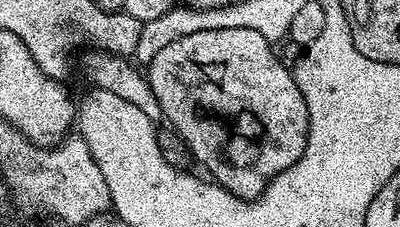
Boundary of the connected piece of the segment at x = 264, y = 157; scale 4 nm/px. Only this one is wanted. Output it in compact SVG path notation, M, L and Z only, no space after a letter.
M213 29L206 32L190 33L189 36L182 36L176 41L171 41L164 49L155 54L154 59L146 64L146 78L158 105L164 110L164 119L166 123L173 127L178 134L184 138L184 143L188 146L188 151L209 171L211 178L225 187L231 195L237 199L258 199L260 194L268 187L268 182L284 171L291 171L297 166L306 149L308 140L308 110L306 101L298 89L296 79L293 77L289 64L284 64L282 60L276 59L272 52L273 44L268 42L266 37L253 29Z

